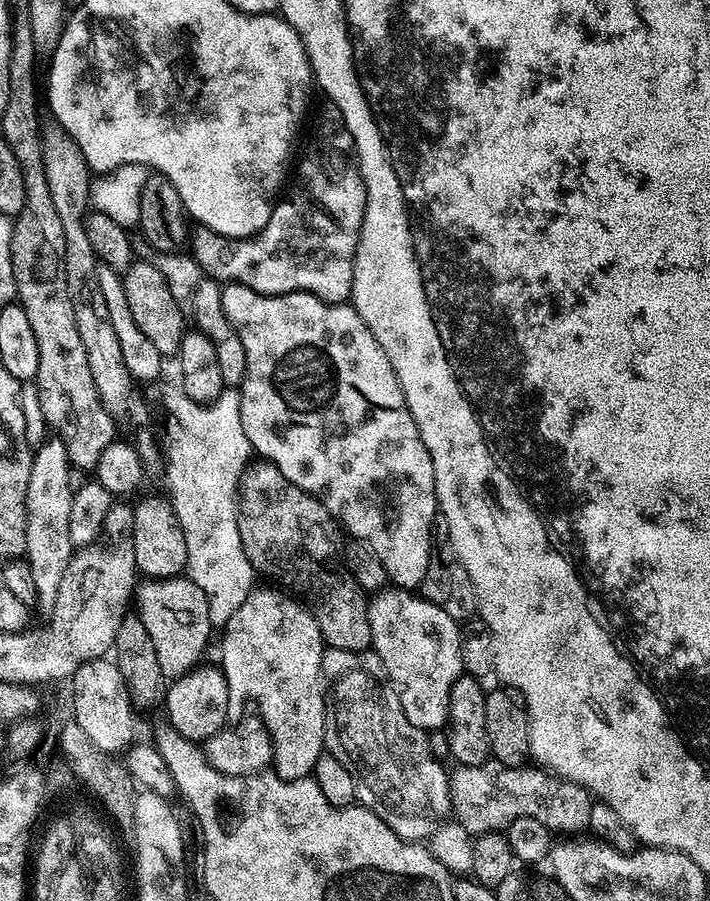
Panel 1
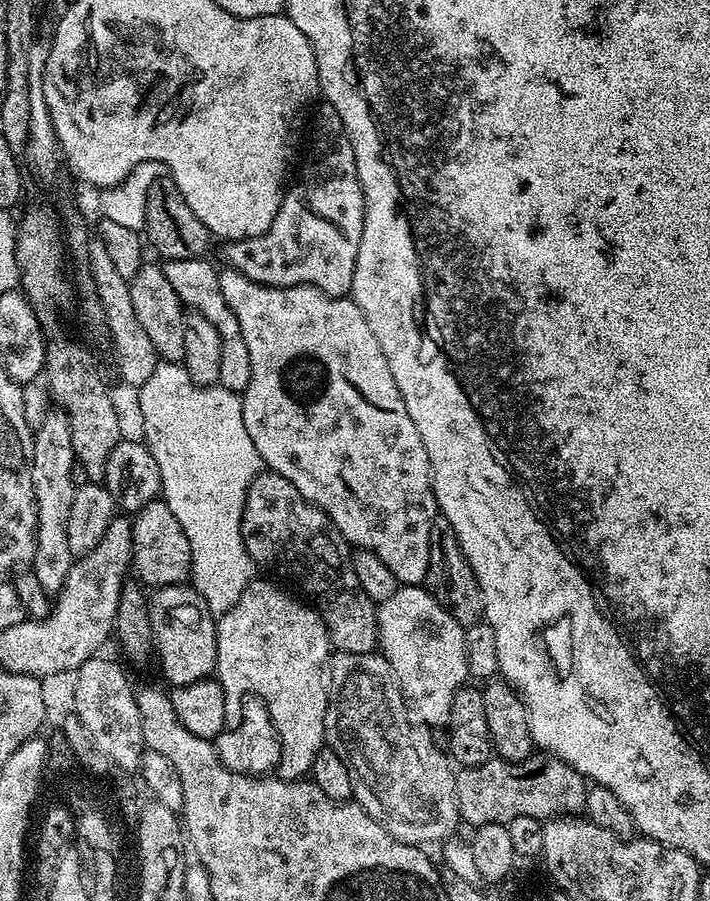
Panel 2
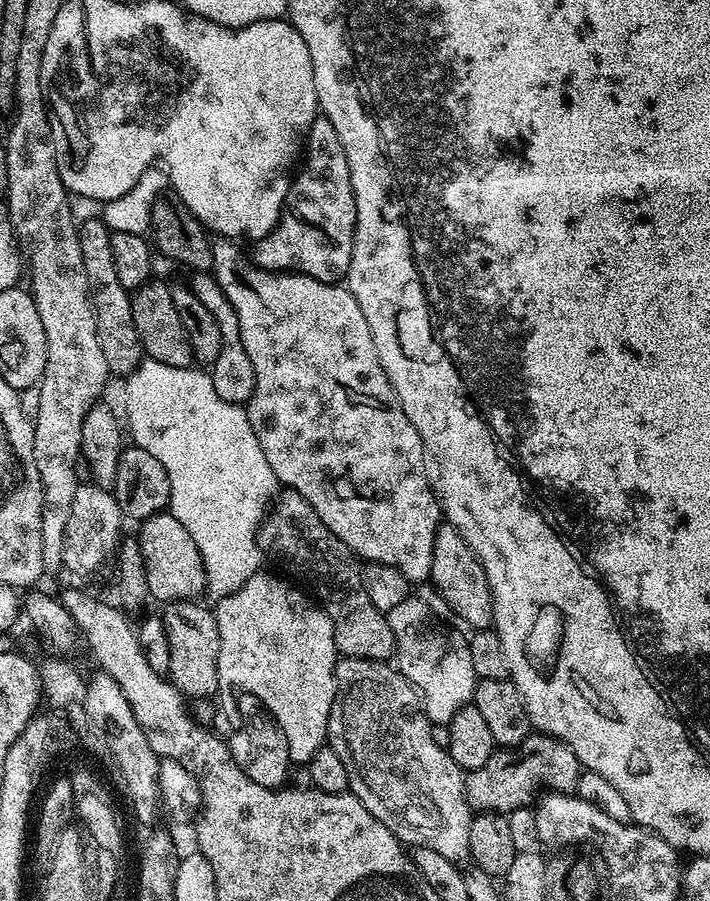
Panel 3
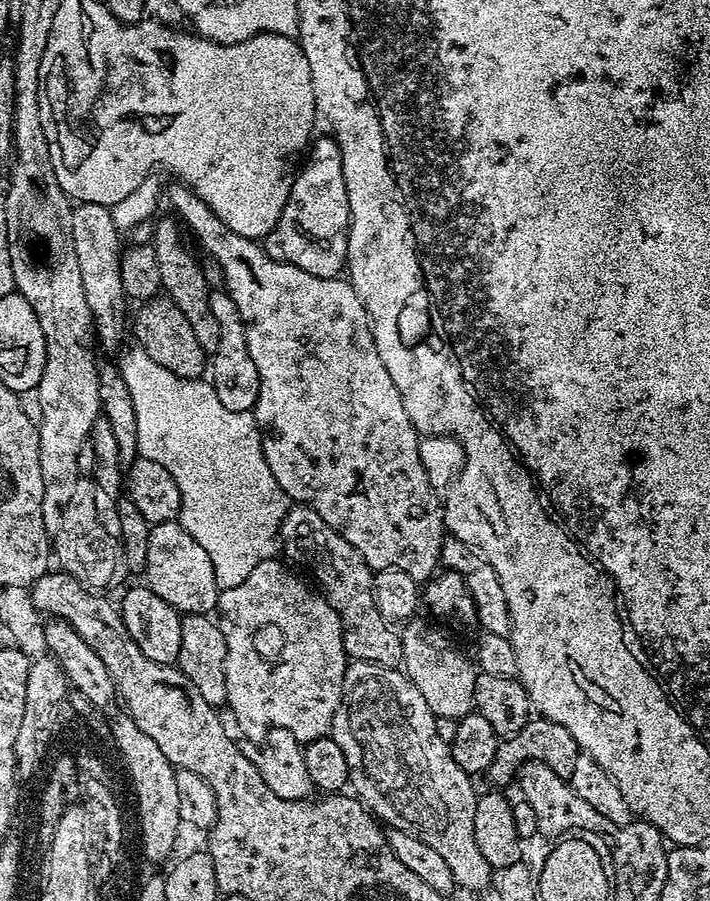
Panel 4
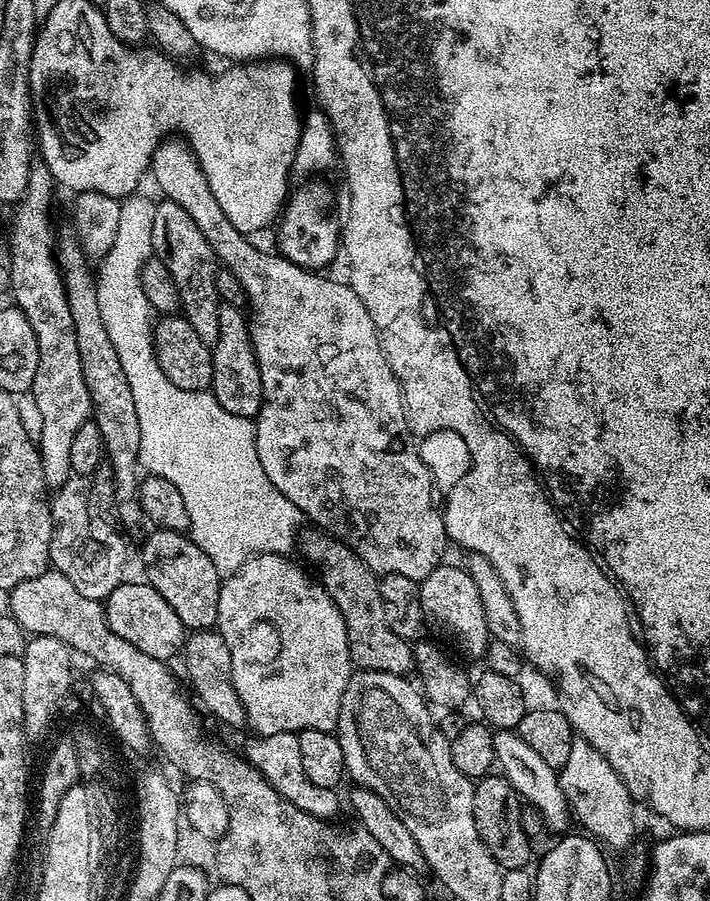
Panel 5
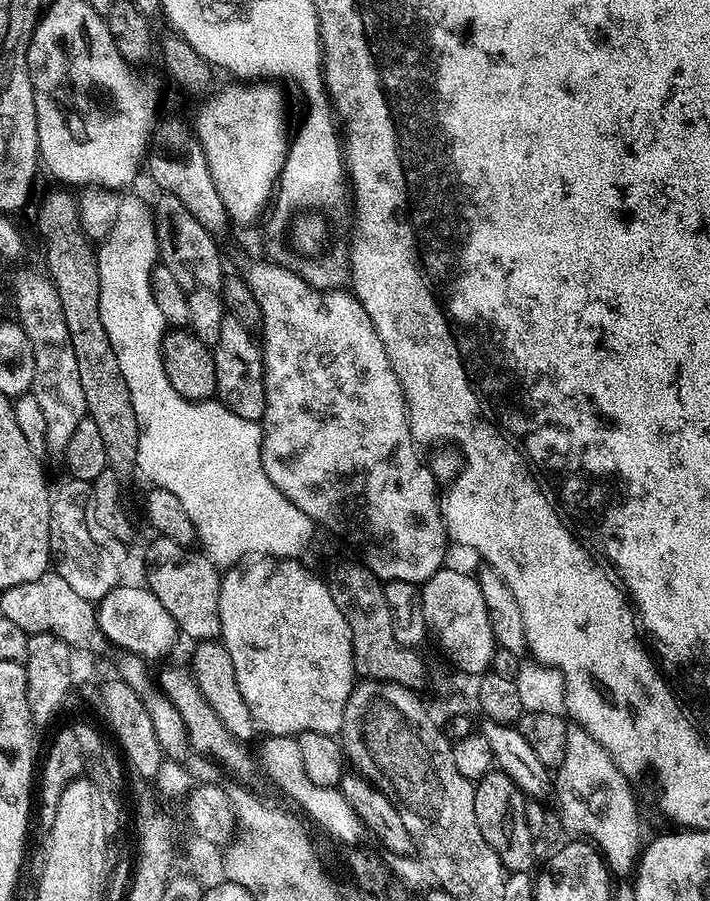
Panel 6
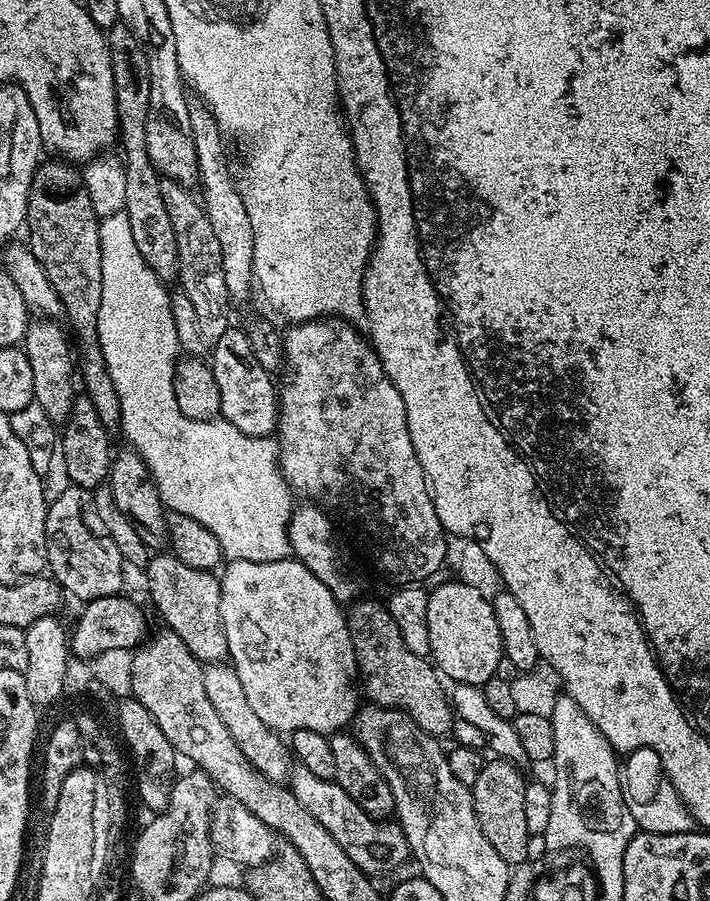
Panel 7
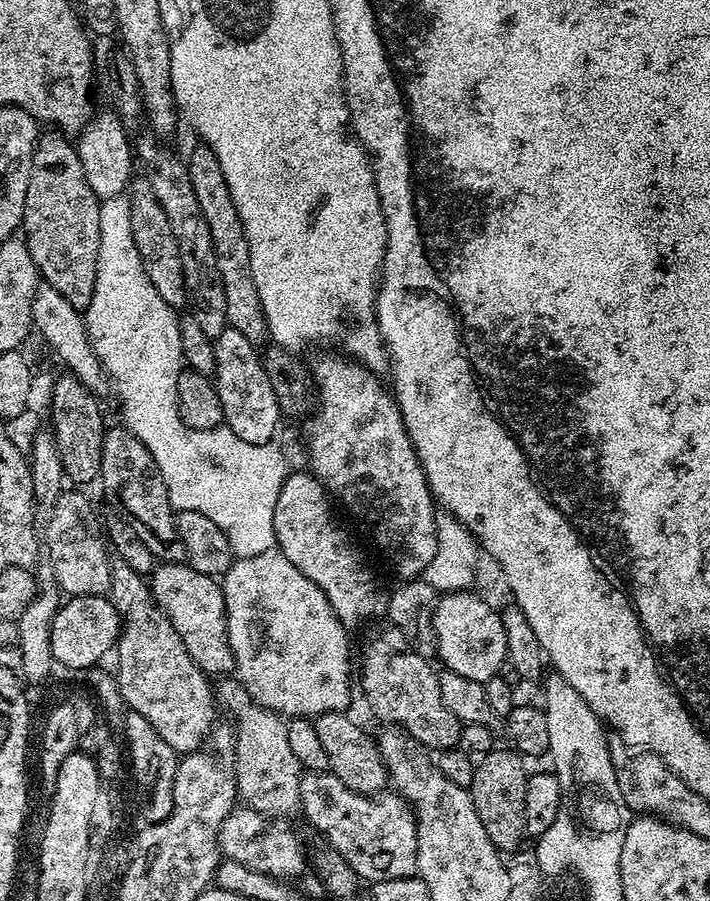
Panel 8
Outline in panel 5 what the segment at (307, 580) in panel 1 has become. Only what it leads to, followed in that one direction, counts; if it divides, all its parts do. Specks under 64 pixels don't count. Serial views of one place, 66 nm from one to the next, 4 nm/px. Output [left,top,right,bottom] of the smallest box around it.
[298,531,414,677]

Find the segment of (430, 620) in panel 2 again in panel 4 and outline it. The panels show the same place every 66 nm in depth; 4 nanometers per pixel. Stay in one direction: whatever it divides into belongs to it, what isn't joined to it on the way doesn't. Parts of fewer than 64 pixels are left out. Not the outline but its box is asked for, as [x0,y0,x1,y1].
[400,618,478,720]

